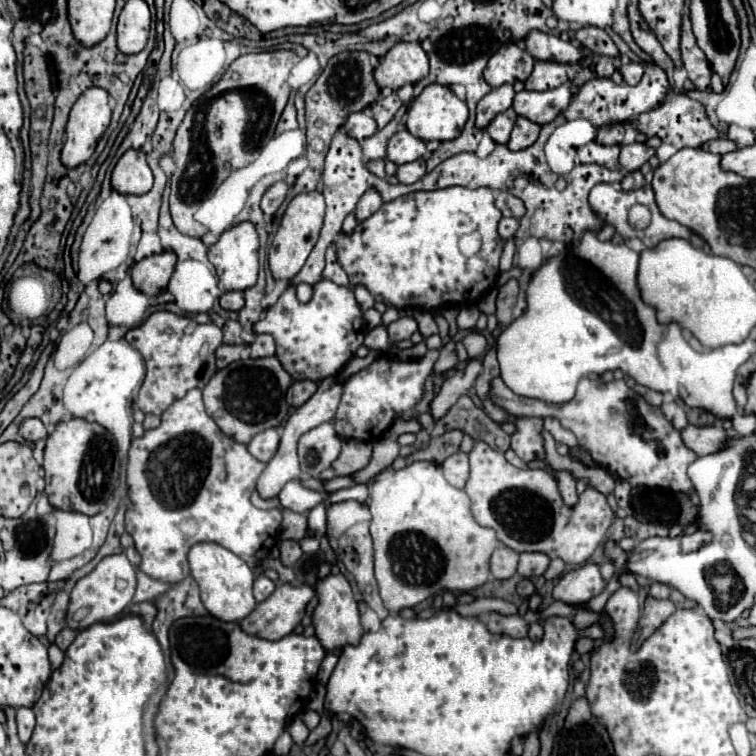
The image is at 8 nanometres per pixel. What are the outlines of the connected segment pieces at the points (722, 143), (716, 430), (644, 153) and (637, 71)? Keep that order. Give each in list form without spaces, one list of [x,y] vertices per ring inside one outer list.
[[[717,138],[717,140],[705,142],[701,148],[707,152],[713,152],[713,154],[727,154],[727,152],[733,152],[737,146],[735,146],[735,142],[727,140],[727,138]]]
[[[687,426],[683,432],[683,442],[685,446],[689,446],[697,456],[707,456],[707,454],[715,454],[721,448],[725,448],[725,444],[729,444],[729,434],[719,426]]]
[[[635,142],[635,144],[629,144],[629,146],[621,146],[619,164],[627,172],[633,172],[633,170],[639,170],[641,164],[645,164],[651,156],[655,156],[655,148]]]
[[[625,64],[619,68],[619,72],[623,74],[623,80],[627,84],[637,84],[643,76],[643,66],[641,64]]]

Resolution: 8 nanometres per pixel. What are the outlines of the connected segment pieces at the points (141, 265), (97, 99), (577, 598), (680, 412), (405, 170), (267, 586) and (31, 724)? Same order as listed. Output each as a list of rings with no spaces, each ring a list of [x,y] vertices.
[[[161,252],[149,258],[143,258],[131,268],[131,278],[135,288],[145,292],[147,296],[157,296],[167,288],[175,262],[177,262],[175,252]]]
[[[103,88],[85,90],[73,104],[67,122],[67,142],[61,150],[61,162],[75,168],[91,158],[95,146],[111,122],[109,94]]]
[[[585,564],[559,578],[553,588],[553,600],[561,600],[567,604],[583,604],[597,596],[603,588],[605,582],[599,574],[599,566]]]
[[[671,402],[671,404],[661,404],[661,412],[665,414],[665,418],[677,428],[677,430],[681,430],[681,428],[685,428],[685,424],[687,424],[687,418],[685,418],[685,410],[677,404],[677,402]]]
[[[415,160],[415,162],[409,162],[409,164],[401,164],[399,170],[397,170],[397,180],[401,184],[413,184],[417,182],[423,174],[425,174],[425,160]]]
[[[259,576],[259,578],[255,578],[255,586],[253,586],[255,600],[257,600],[257,602],[261,602],[261,600],[269,598],[269,596],[273,594],[273,590],[275,590],[275,588],[277,588],[277,586],[275,586],[275,582],[273,582],[273,580],[269,580],[267,576]]]
[[[19,708],[17,710],[17,728],[19,728],[19,740],[23,744],[29,744],[33,728],[35,728],[35,714],[31,708]]]

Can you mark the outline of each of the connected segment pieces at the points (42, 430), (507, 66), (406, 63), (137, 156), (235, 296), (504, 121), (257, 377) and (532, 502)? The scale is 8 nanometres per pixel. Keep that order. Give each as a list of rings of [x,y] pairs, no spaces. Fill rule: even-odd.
[[[27,418],[21,426],[19,426],[19,434],[21,438],[25,438],[27,442],[37,442],[41,438],[47,438],[47,428],[43,426],[43,422],[39,418]]]
[[[503,44],[487,62],[485,82],[493,88],[503,84],[513,84],[517,80],[527,80],[533,72],[535,60],[517,44]]]
[[[419,42],[395,44],[375,68],[375,82],[379,88],[399,90],[405,84],[415,84],[429,74],[427,54]]]
[[[127,150],[119,158],[111,174],[111,186],[121,194],[147,194],[151,190],[153,172],[143,150]]]
[[[225,292],[225,294],[221,294],[219,302],[221,302],[223,310],[231,310],[231,312],[239,312],[245,306],[243,292]]]
[[[509,108],[509,110],[505,110],[503,114],[495,116],[493,122],[485,128],[485,132],[487,132],[497,144],[507,144],[509,134],[511,134],[511,128],[513,128],[513,124],[515,124],[515,118],[517,118],[515,110]]]
[[[275,356],[257,360],[237,360],[227,368],[215,372],[215,376],[203,388],[203,402],[207,414],[215,420],[223,434],[231,436],[241,444],[249,444],[249,440],[255,434],[267,428],[277,428],[283,422],[283,418],[289,412],[285,392],[291,386],[291,382],[293,378]]]
[[[475,442],[469,452],[469,462],[471,476],[465,484],[465,492],[471,498],[475,520],[481,526],[493,528],[499,542],[515,552],[543,552],[549,558],[561,558],[565,564],[579,566],[589,560],[607,528],[615,522],[615,512],[593,486],[581,494],[575,508],[569,508],[561,500],[557,482],[549,470],[519,470],[485,442]]]

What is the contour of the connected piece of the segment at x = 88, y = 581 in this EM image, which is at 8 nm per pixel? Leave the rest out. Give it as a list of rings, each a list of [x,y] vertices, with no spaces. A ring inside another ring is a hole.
[[[115,554],[115,556],[103,558],[91,574],[87,574],[85,578],[81,578],[75,584],[75,588],[71,592],[69,610],[67,610],[67,626],[71,630],[85,630],[87,626],[91,626],[95,622],[105,622],[115,616],[121,616],[123,610],[133,600],[135,586],[137,586],[135,568],[129,564],[125,554]]]

